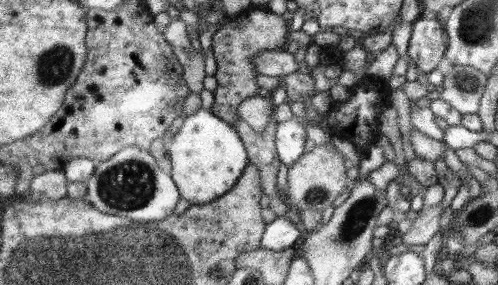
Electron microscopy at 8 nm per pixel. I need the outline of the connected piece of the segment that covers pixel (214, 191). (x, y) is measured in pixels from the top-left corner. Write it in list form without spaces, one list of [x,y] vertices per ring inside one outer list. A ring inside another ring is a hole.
[[[199,109],[185,119],[185,123],[177,134],[167,142],[166,152],[171,161],[171,177],[177,184],[181,197],[189,201],[189,205],[203,204],[226,194],[235,185],[241,173],[248,167],[249,159],[246,146],[241,136],[229,123],[216,117],[211,109]]]

